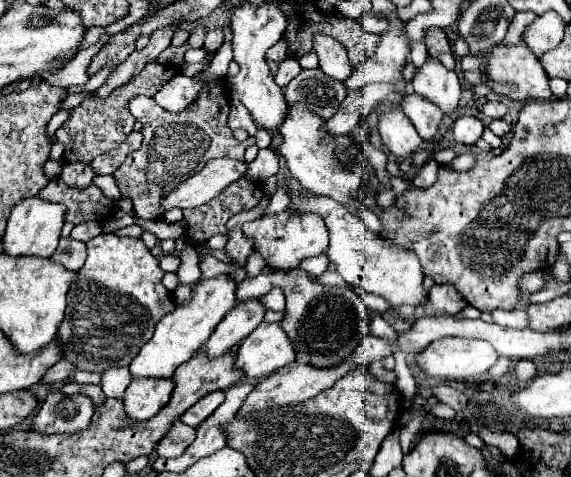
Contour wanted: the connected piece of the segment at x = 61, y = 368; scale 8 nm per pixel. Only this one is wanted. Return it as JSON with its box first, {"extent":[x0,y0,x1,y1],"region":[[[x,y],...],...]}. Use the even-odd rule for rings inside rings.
{"extent":[42,360,76,384],"region":[[[62,360],[62,362],[58,362],[56,366],[52,366],[52,368],[48,370],[48,374],[44,376],[42,382],[48,382],[48,384],[60,384],[60,382],[68,380],[68,378],[72,376],[72,372],[76,372],[74,366],[70,366],[70,362]]]}

